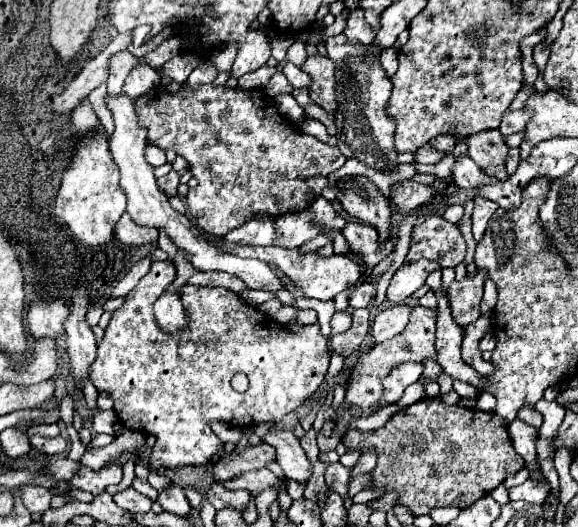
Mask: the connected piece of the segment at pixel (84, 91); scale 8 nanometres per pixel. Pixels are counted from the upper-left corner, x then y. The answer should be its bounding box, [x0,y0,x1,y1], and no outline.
[54,30,132,114]

